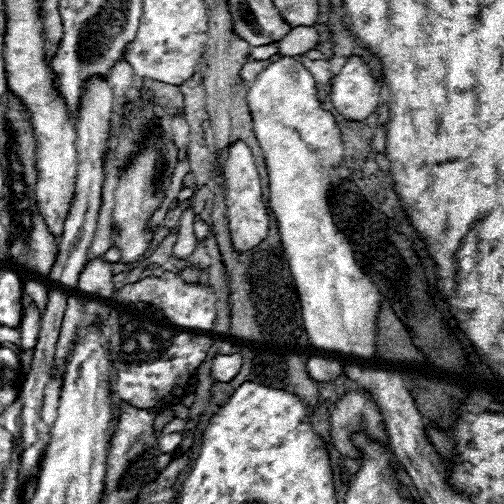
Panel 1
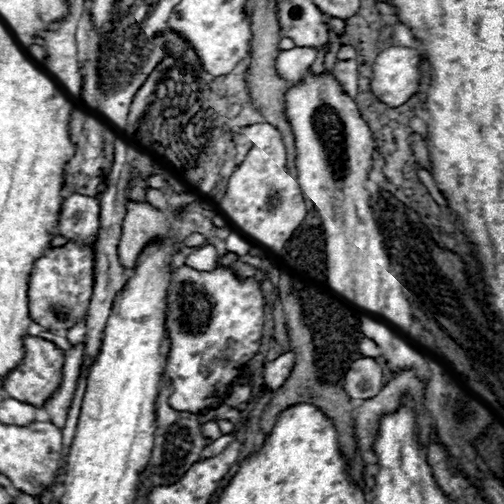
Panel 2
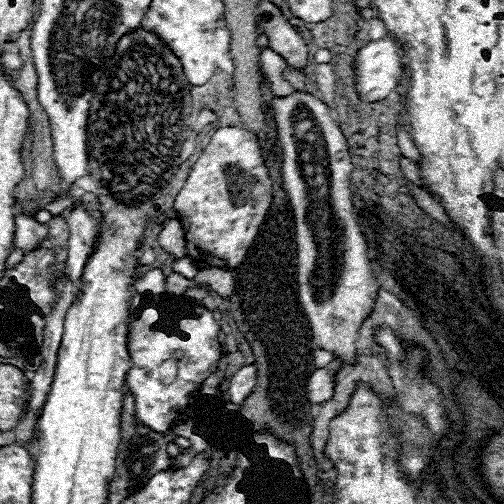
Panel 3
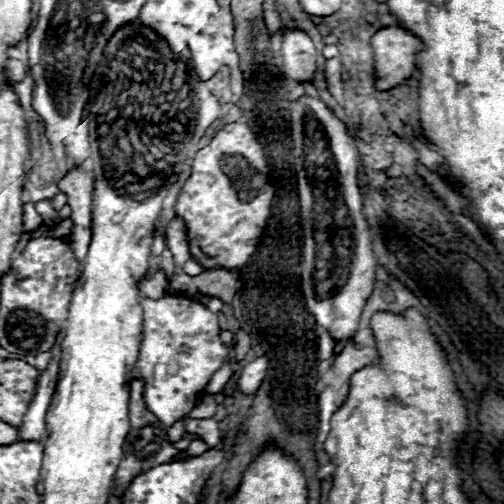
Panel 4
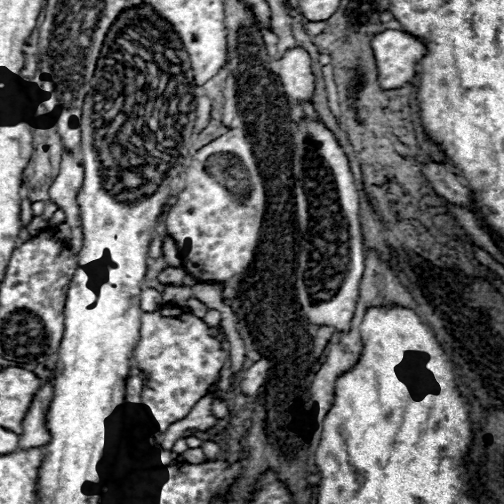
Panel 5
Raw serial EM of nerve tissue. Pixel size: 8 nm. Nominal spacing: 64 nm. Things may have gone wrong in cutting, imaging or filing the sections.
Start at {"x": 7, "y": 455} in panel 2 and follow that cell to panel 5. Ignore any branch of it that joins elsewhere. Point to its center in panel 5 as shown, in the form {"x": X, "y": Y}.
{"x": 7, "y": 484}

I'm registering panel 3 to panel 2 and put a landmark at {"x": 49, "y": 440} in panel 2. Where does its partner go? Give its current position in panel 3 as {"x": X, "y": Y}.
{"x": 13, "y": 460}

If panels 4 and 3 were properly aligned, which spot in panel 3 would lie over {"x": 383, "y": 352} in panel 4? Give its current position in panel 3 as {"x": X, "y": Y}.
{"x": 378, "y": 358}

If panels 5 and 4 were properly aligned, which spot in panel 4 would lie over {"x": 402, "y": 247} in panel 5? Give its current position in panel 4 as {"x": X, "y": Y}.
{"x": 407, "y": 241}

